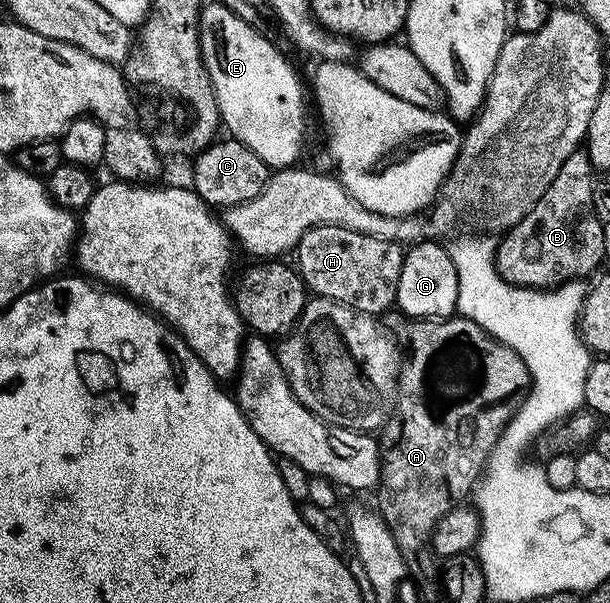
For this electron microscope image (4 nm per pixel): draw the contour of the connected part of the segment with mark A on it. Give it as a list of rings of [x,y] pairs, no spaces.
[[[400,312],[394,315],[387,326],[401,351],[402,363],[397,377],[397,404],[379,431],[381,481],[375,490],[375,506],[393,533],[395,544],[399,544],[410,575],[425,587],[439,578],[439,562],[431,549],[433,531],[447,512],[462,505],[468,499],[465,497],[474,493],[483,467],[505,426],[517,415],[531,383],[527,364],[523,364],[520,356],[470,318],[406,318]]]

